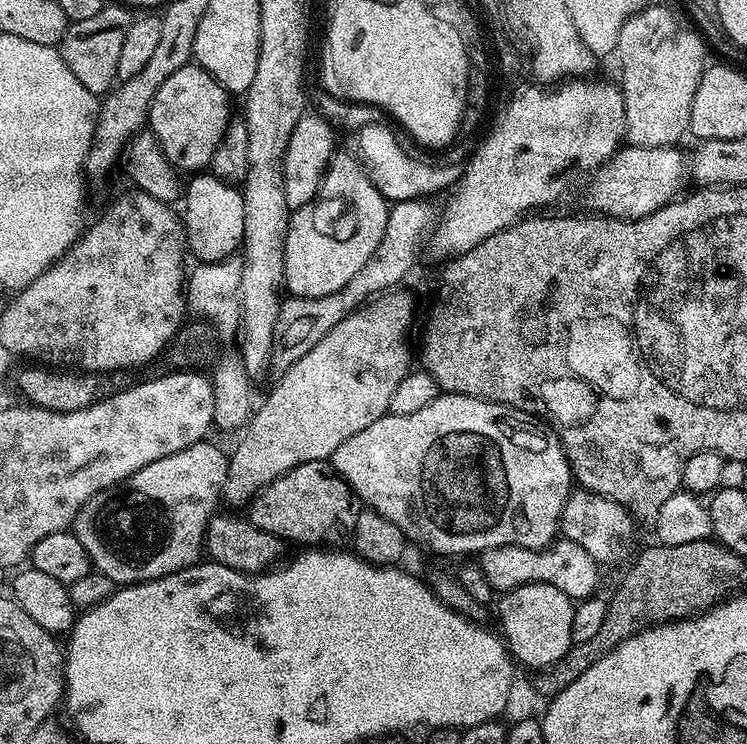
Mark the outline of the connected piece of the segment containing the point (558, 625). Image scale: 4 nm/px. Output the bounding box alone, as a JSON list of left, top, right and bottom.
[500,582,576,670]

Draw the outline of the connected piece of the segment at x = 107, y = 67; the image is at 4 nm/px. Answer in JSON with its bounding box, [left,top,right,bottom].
[58,6,133,98]

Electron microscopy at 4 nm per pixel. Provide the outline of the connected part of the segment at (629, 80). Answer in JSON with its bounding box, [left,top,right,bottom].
[615,6,710,148]

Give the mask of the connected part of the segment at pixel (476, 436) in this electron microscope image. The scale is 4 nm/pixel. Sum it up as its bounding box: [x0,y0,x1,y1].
[330,392,574,556]

